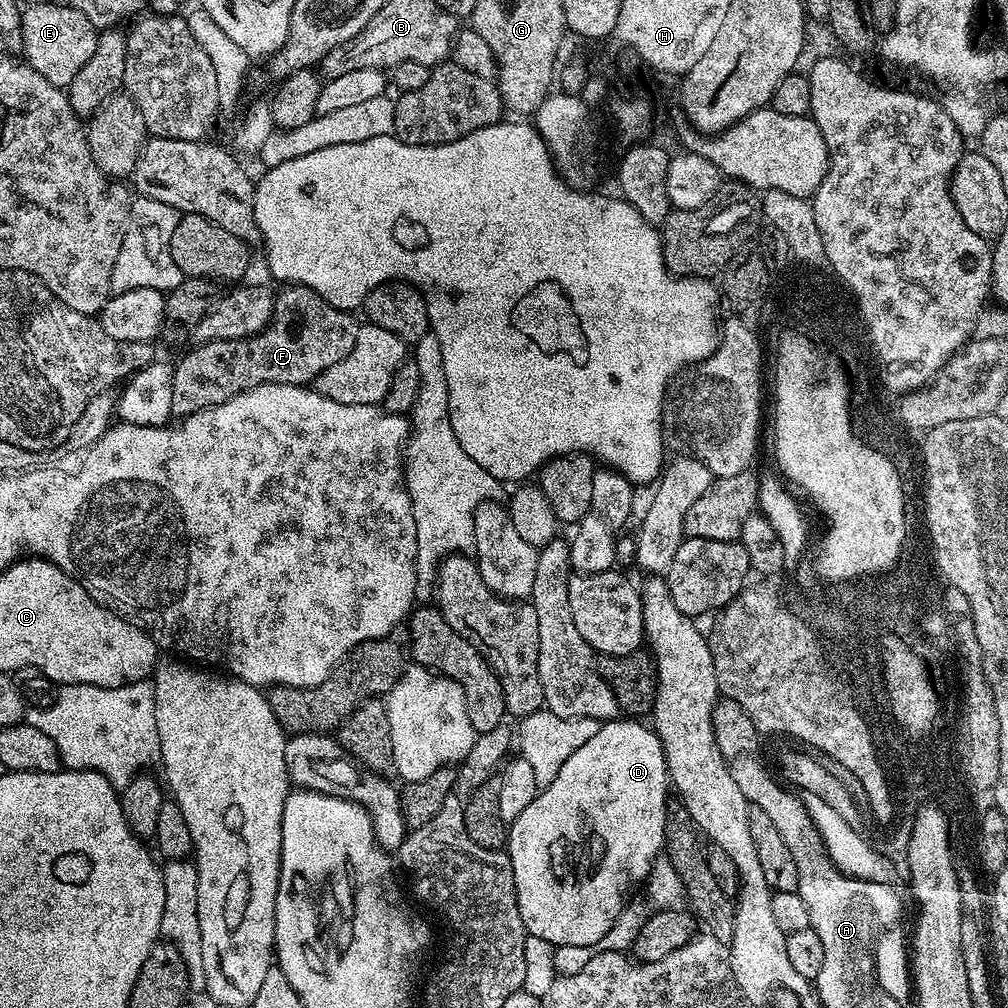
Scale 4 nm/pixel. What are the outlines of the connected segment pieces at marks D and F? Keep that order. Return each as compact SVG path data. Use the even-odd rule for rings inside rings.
M617 718L601 723L598 734L594 734L594 738L590 738L590 742L584 743L581 748L574 750L574 754L570 754L570 758L566 758L566 763L562 765L562 770L558 770L558 778L554 778L554 782L550 782L550 786L539 789L534 802L530 802L530 806L526 806L526 810L522 810L522 814L518 814L518 818L511 821L506 851L514 870L518 914L522 914L525 933L534 938L542 938L554 946L565 944L566 946L592 948L599 945L600 939L610 930L610 926L614 926L614 922L620 917L621 911L625 907L624 899L627 898L628 891L639 880L640 883L647 881L653 864L656 863L661 853L665 851L664 831L666 830L669 799L670 781L666 758L664 757L664 747L655 731L647 723L641 722L636 718Z
M288 284L281 292L275 293L276 305L272 320L264 331L247 340L211 340L208 344L196 344L193 352L188 352L180 361L175 361L172 370L174 398L172 415L183 418L203 408L224 404L246 388L257 388L260 384L299 384L307 385L315 381L322 370L334 366L346 354L354 350L354 342L360 333L360 324L351 311L335 308L314 290L301 284Z

